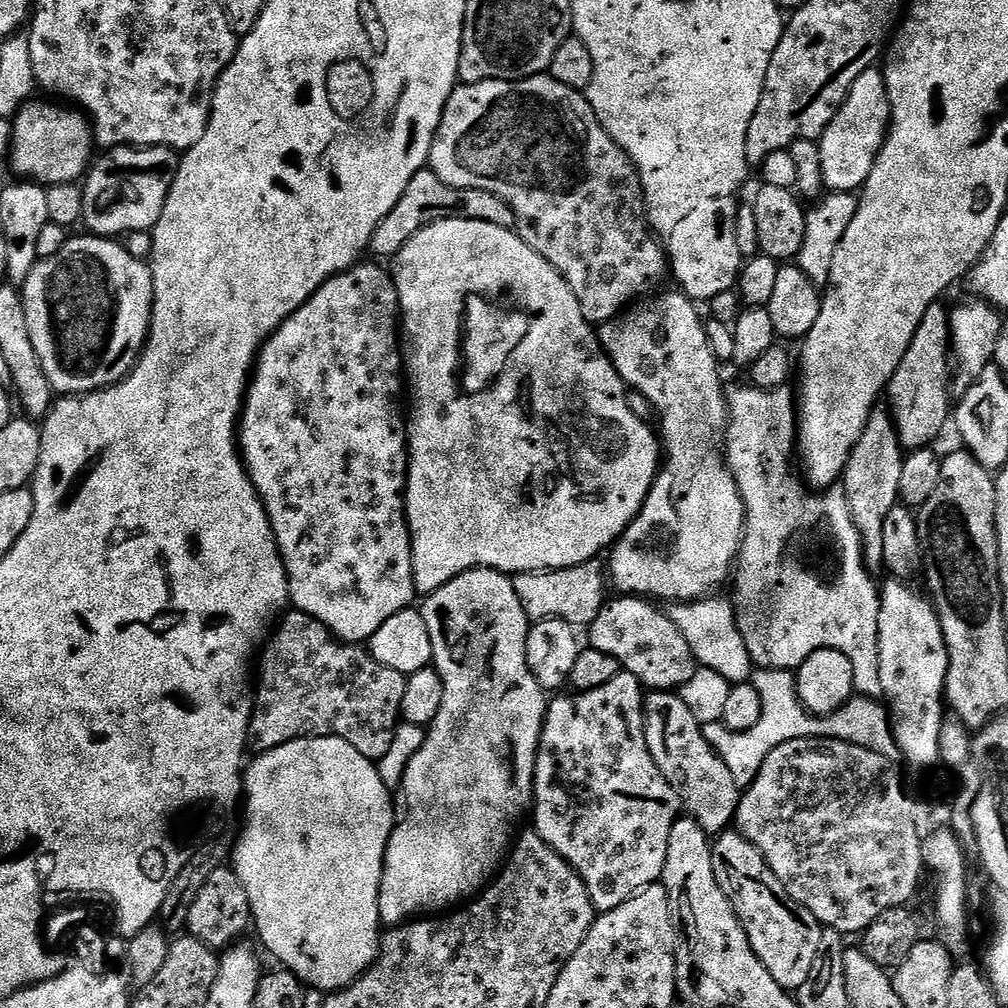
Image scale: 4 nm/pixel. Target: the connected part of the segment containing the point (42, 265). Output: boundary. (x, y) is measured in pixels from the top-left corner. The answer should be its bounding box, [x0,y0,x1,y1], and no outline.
[22,234,154,394]

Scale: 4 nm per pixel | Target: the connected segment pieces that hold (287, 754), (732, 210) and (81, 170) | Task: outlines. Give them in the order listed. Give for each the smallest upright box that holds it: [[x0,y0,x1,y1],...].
[[230,736,398,994],[666,196,742,302],[10,98,94,186]]

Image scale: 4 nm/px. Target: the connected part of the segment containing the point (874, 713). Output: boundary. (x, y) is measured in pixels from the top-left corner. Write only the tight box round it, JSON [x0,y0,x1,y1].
[703,668,900,790]

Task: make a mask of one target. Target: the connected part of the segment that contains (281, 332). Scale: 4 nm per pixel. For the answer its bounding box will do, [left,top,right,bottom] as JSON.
[238,262,418,645]

